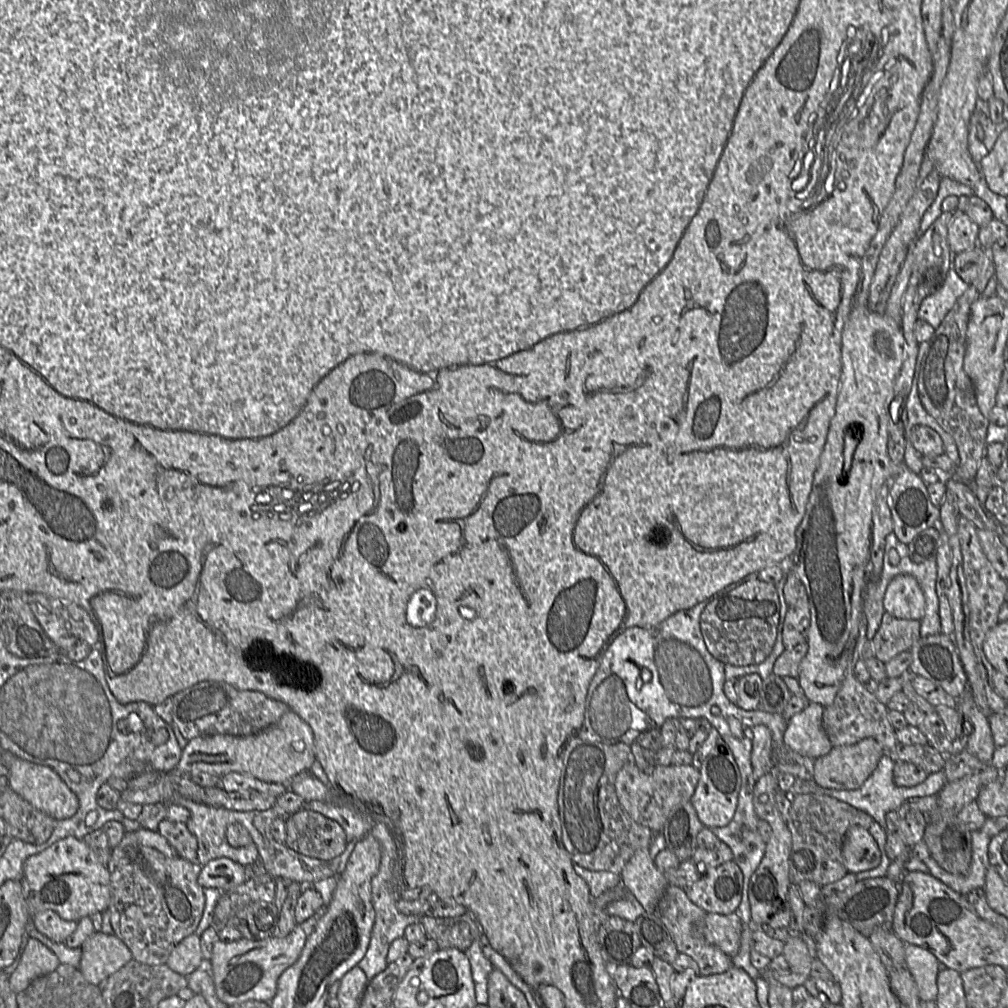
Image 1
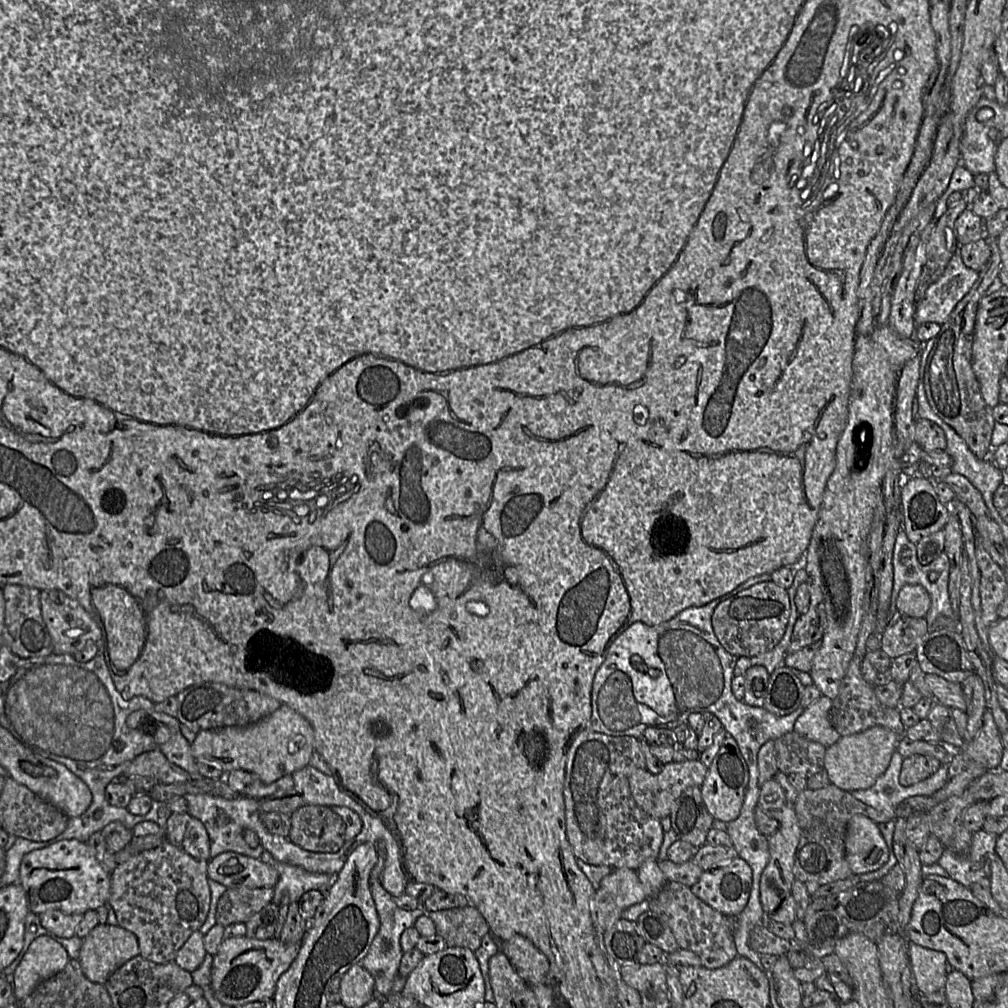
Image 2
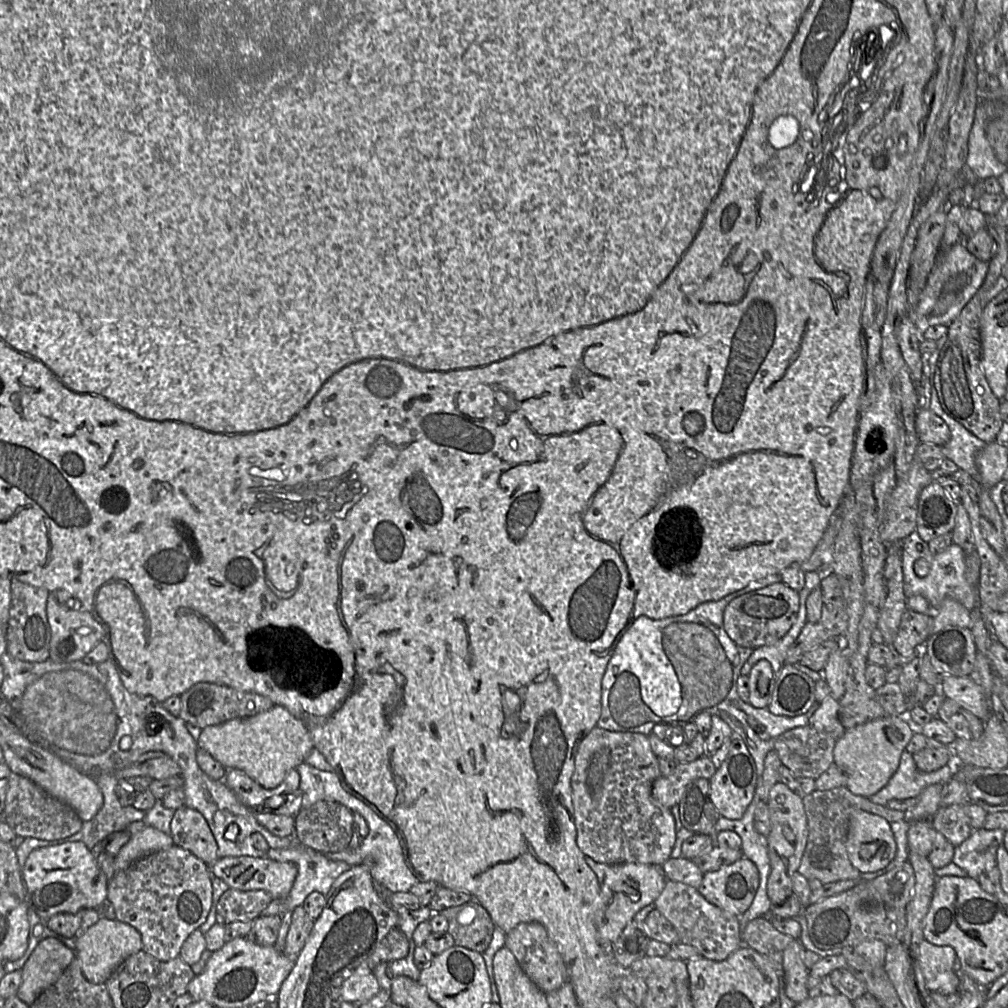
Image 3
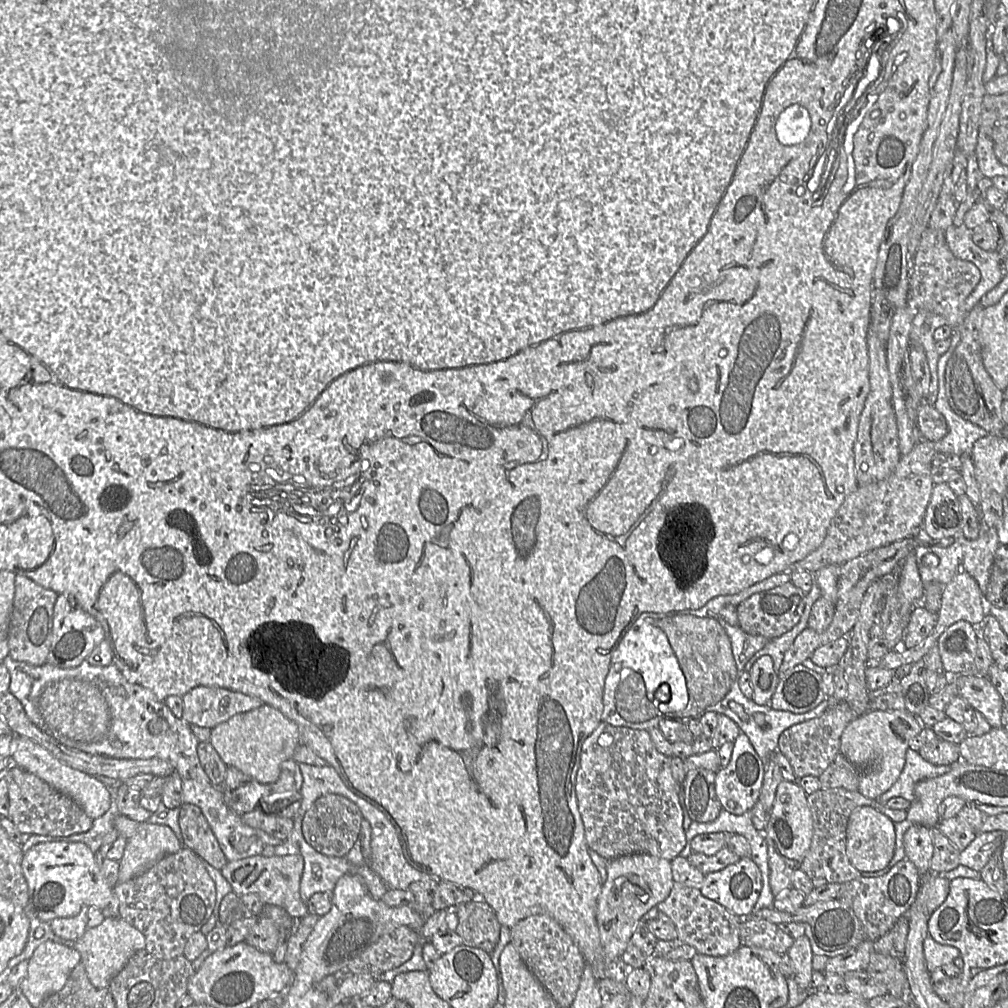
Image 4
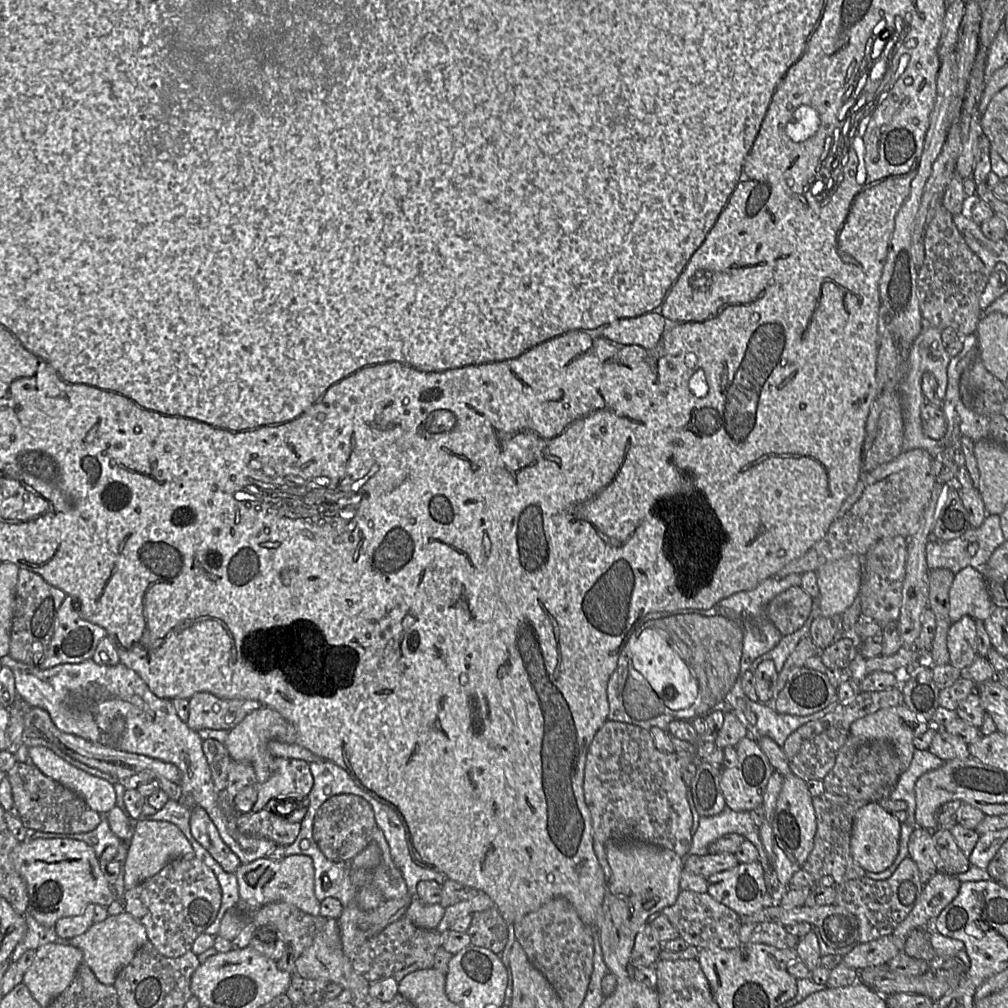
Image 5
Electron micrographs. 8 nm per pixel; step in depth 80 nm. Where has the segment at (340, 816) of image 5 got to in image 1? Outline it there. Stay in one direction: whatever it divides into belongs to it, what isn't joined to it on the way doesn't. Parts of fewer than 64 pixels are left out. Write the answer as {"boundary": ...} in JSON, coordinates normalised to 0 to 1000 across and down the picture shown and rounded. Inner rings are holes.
{"boundary":[[[302,802],[283,813],[282,837],[294,846],[312,852],[328,853],[341,845],[343,827],[335,815]]]}

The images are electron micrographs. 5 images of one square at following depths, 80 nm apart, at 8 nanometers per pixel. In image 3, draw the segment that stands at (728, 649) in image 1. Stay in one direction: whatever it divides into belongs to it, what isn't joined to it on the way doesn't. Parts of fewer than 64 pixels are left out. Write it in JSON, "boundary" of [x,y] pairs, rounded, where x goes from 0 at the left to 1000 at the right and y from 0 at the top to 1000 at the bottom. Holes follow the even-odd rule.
{"boundary":[[[776,577],[767,578],[724,596],[718,605],[717,622],[731,640],[751,644],[778,632],[789,618],[793,604],[793,587]]]}

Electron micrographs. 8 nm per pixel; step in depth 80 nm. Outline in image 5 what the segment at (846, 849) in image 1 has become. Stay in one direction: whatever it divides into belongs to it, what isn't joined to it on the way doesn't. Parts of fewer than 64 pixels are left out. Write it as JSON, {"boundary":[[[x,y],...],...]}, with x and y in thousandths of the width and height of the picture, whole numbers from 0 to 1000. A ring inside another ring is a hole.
{"boundary":[[[862,796],[848,808],[843,843],[846,853],[862,865],[876,865],[882,861],[892,844],[894,815],[870,796]]]}

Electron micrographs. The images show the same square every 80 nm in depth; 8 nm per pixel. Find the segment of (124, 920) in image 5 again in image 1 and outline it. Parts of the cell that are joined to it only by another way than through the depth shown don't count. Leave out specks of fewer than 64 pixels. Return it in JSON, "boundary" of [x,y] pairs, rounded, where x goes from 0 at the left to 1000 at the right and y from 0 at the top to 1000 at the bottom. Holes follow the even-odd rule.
{"boundary":[[[94,924],[80,940],[79,963],[87,974],[96,978],[132,951],[120,932],[100,924]]]}

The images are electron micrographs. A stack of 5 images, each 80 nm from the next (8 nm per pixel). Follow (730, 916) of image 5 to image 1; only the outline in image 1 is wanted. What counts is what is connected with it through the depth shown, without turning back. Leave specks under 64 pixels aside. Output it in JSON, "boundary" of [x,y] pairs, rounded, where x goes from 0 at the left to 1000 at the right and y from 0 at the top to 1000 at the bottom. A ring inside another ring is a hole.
{"boundary":[[[663,878],[650,902],[650,907],[662,920],[674,945],[681,946],[691,954],[694,961],[693,966],[696,968],[714,966],[727,958],[725,949],[693,929],[691,918],[701,905],[683,891],[680,882]]]}

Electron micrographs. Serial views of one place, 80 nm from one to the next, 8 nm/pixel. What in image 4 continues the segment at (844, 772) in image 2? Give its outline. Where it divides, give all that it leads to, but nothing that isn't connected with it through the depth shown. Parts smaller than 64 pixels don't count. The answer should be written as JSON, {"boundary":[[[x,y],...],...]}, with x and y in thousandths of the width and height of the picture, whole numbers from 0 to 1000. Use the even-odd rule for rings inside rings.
{"boundary":[[[899,704],[861,705],[844,715],[834,730],[833,747],[856,765],[850,785],[860,792],[870,793],[882,784],[898,760],[903,735],[916,722],[911,711]]]}

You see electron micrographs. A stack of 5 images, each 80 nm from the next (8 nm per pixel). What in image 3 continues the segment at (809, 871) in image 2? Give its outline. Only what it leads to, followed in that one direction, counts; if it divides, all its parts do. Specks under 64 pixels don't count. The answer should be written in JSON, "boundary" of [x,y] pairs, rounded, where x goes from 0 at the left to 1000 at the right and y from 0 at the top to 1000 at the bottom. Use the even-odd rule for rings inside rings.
{"boundary":[[[829,781],[823,784],[809,784],[796,790],[801,810],[802,832],[795,856],[791,865],[801,873],[812,872],[816,877],[833,873],[851,872],[859,865],[853,865],[842,854],[839,844],[839,830],[842,813],[846,806],[856,804],[878,812],[882,816],[897,813],[898,807],[869,798],[860,791],[846,788],[840,781]]]}

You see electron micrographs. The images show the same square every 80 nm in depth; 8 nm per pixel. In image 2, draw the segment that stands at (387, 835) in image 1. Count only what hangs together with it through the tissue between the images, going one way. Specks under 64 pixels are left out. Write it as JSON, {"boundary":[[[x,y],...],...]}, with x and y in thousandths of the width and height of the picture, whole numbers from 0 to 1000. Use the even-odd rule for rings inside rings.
{"boundary":[[[372,837],[375,845],[375,856],[370,861],[367,868],[367,883],[375,906],[377,920],[374,928],[370,932],[368,939],[364,947],[358,953],[358,957],[364,961],[372,971],[373,988],[385,989],[387,986],[393,986],[399,983],[403,970],[396,968],[395,961],[400,948],[397,938],[397,930],[399,926],[411,919],[413,913],[419,908],[426,906],[421,900],[417,900],[410,904],[403,904],[396,901],[390,894],[390,890],[381,882],[378,869],[381,862],[382,846],[380,837]]]}

